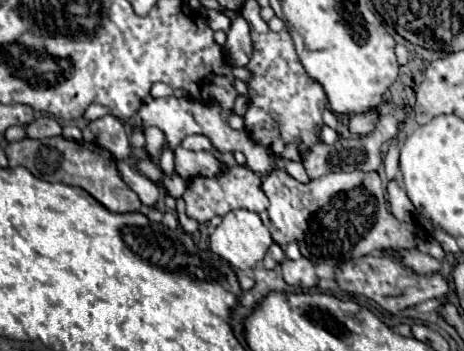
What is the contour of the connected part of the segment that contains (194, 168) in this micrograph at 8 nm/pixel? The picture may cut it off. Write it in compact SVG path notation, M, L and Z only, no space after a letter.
M183 147L175 149L175 171L183 177L195 177L195 175L205 175L205 177L217 177L221 173L221 161L213 157L211 151L189 151Z

